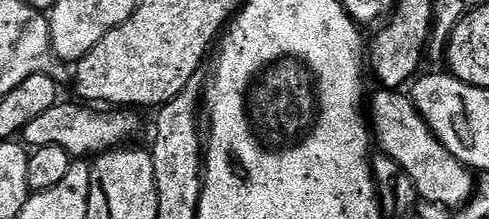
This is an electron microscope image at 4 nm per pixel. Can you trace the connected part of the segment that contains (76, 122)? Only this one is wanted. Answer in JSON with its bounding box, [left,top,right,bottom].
[20,102,142,158]

